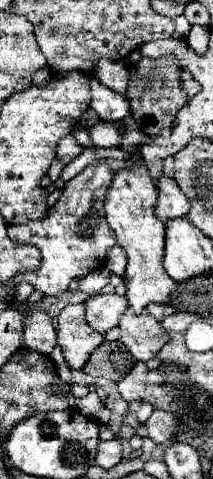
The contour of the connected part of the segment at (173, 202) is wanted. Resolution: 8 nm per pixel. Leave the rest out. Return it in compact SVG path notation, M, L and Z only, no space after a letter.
M161 177L159 179L159 203L157 203L155 215L163 223L167 223L169 219L185 217L189 213L189 207L191 207L189 199L183 195L183 191L175 183L175 179Z

